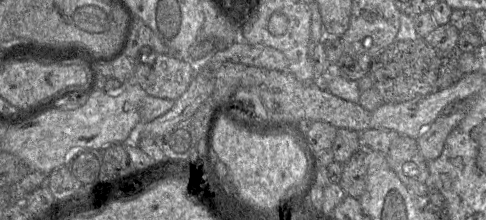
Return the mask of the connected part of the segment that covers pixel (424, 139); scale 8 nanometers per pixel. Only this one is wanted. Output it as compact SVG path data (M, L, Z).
M463 109L450 115L441 114L422 131L417 138L417 143L426 161L434 160L441 155L446 138L465 115L466 112Z

